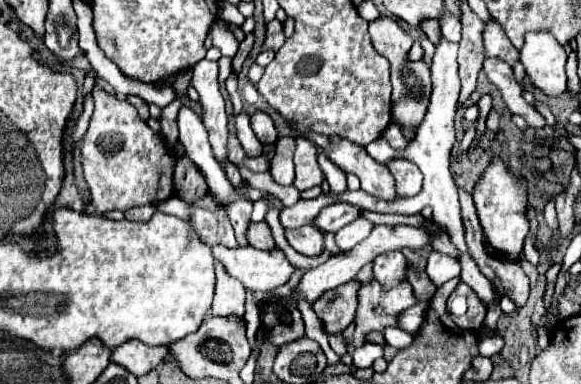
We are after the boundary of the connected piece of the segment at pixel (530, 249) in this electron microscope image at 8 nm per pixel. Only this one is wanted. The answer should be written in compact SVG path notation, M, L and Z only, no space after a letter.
M532 207L527 208L527 217L530 222L529 232L524 241L525 257L533 265L539 264L539 252L534 244L534 237L538 231L538 223L536 219L536 211Z

